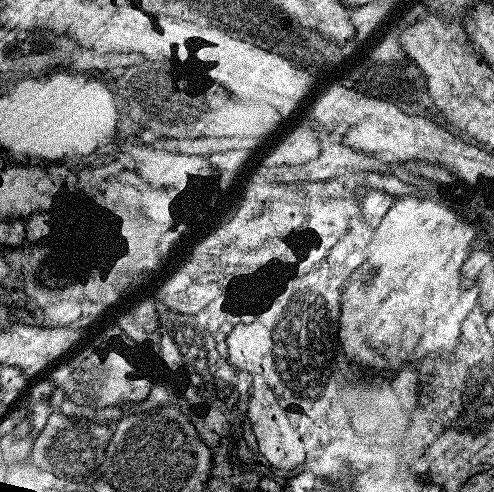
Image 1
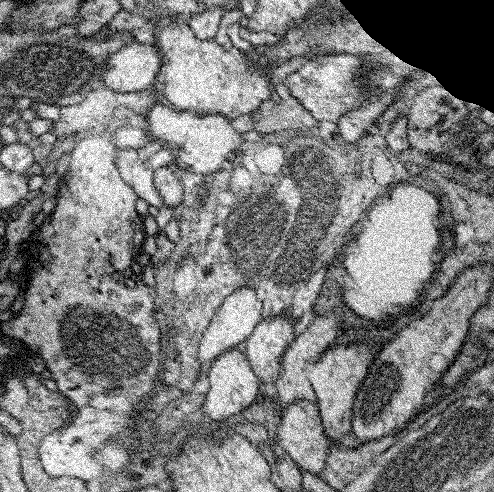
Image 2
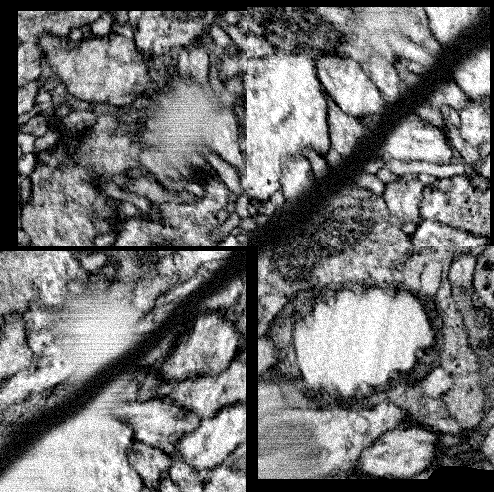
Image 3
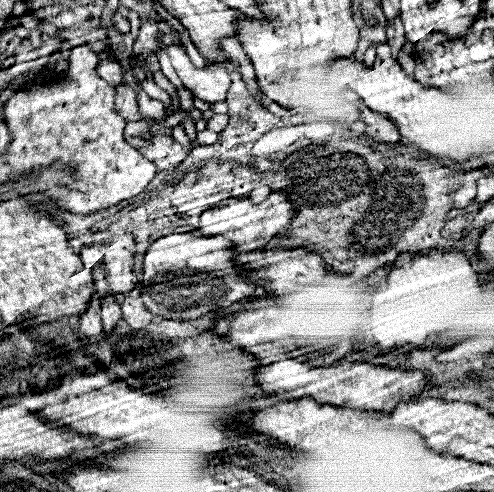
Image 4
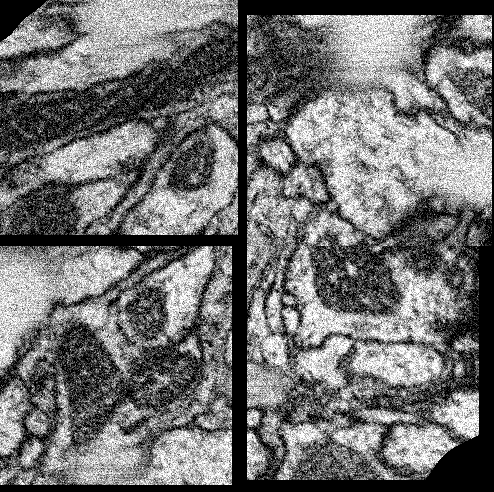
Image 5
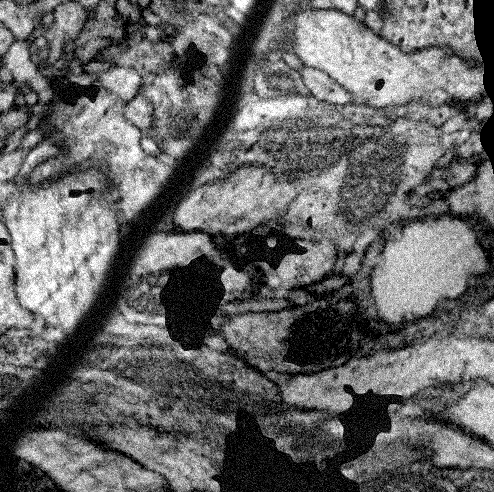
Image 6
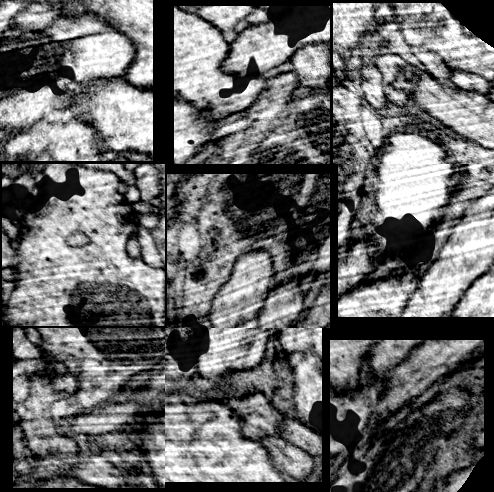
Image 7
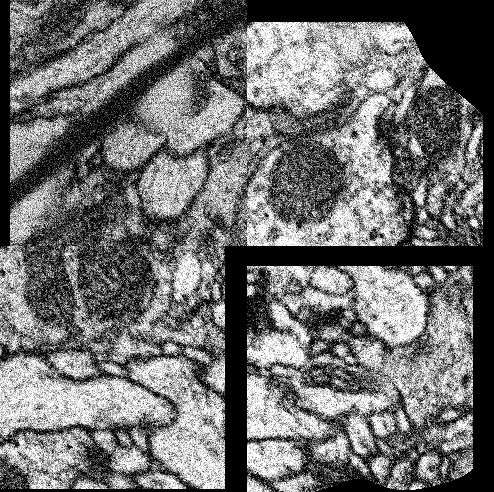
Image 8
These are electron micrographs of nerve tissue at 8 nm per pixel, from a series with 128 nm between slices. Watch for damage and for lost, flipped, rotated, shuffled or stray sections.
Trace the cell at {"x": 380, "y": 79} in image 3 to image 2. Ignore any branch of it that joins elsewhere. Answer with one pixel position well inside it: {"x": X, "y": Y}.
{"x": 142, "y": 28}

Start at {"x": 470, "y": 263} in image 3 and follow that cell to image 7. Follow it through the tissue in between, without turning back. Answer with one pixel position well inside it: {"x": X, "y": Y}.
{"x": 372, "y": 88}

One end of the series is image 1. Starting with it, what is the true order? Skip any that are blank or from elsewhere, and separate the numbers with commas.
1, 5, 6, 4, 8, 7, 2, 3

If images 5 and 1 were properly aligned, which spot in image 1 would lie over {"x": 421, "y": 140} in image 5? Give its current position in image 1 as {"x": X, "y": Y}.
{"x": 459, "y": 279}

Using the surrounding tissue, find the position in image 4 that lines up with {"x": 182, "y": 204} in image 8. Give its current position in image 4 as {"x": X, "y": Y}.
{"x": 223, "y": 211}

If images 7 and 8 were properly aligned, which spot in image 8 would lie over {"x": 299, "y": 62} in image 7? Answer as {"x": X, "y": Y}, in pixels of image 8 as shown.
{"x": 51, "y": 364}

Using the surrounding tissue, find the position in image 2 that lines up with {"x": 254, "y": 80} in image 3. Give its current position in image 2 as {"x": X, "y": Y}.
{"x": 90, "y": 139}

